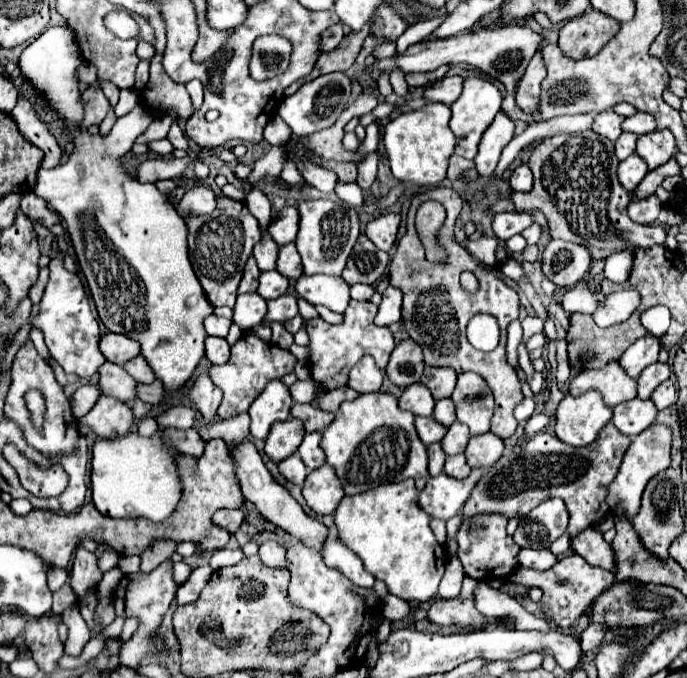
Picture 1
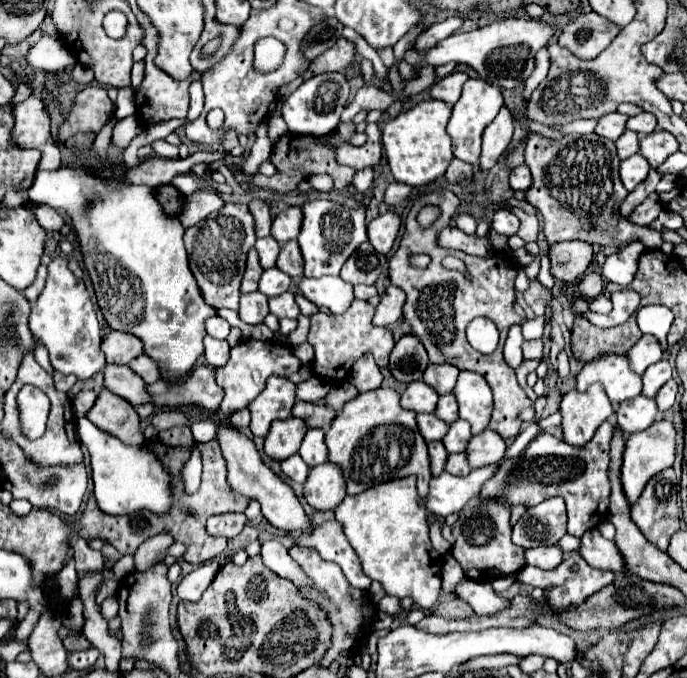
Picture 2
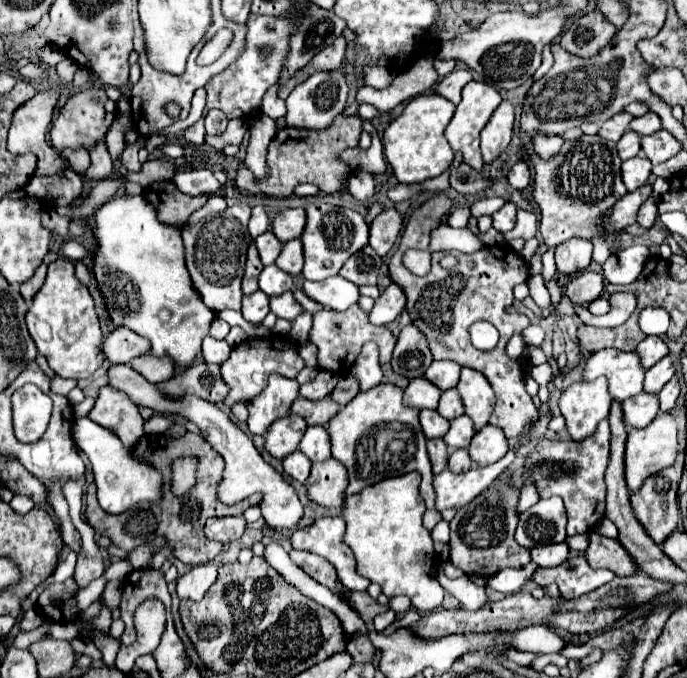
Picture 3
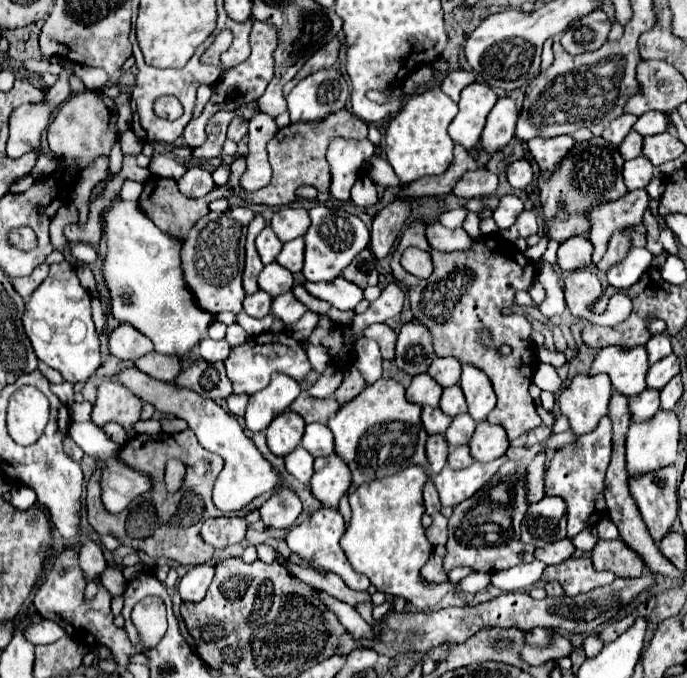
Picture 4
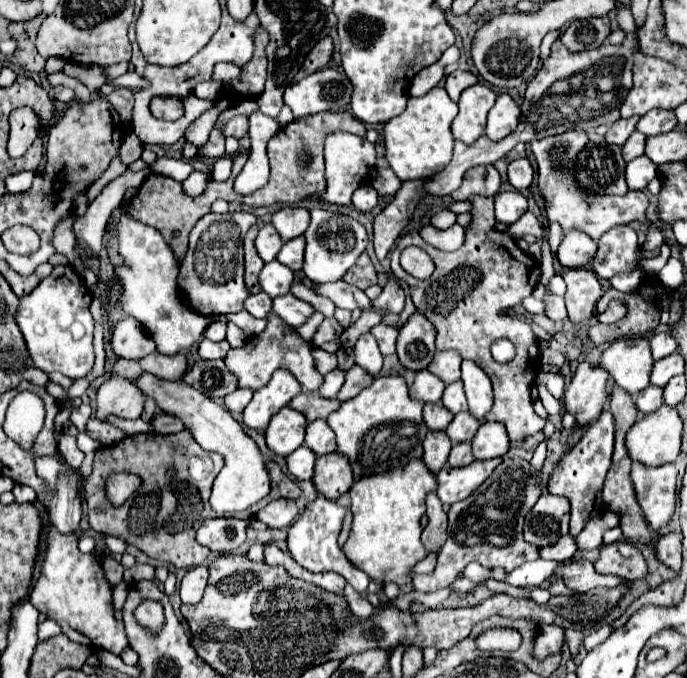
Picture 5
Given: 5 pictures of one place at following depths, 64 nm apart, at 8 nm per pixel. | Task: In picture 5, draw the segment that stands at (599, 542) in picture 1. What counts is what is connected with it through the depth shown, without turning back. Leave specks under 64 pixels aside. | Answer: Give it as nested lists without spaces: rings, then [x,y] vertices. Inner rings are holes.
[[[620,540],[614,544],[602,544],[600,556],[594,562],[596,572],[616,574],[624,580],[642,580],[648,574],[647,563],[639,548]]]

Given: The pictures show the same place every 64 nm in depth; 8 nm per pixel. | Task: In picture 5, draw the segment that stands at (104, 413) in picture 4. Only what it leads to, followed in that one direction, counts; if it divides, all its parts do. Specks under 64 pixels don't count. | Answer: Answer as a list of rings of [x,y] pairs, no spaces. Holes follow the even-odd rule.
[[[110,376],[98,388],[96,396],[96,418],[106,420],[106,416],[118,416],[126,420],[136,420],[142,414],[146,396],[126,378]]]

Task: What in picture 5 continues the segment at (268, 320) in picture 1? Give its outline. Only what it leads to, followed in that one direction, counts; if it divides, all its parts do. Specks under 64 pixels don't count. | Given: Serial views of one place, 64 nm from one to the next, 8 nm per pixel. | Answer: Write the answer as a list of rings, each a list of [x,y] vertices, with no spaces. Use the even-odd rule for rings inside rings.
[[[284,294],[280,298],[274,298],[272,310],[292,328],[298,328],[300,324],[304,324],[304,320],[308,320],[308,316],[314,312],[314,308],[308,302],[298,300],[292,294]]]

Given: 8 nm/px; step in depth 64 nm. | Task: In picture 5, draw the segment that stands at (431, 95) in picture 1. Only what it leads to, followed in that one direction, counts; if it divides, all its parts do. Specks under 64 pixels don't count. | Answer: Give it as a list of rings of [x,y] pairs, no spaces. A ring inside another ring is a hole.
[[[456,70],[456,72],[452,72],[452,74],[448,74],[448,76],[446,76],[446,84],[444,84],[444,88],[446,88],[448,96],[450,96],[454,102],[458,102],[458,98],[460,98],[462,90],[466,90],[466,88],[474,86],[476,82],[478,82],[478,78],[476,78],[472,72]]]

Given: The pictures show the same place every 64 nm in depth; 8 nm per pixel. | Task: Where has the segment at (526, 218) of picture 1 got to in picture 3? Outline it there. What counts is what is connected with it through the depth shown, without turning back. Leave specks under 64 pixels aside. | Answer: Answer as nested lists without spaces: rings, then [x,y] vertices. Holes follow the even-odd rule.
[[[508,202],[504,208],[500,208],[498,212],[494,212],[492,214],[492,218],[494,218],[494,228],[498,230],[498,232],[510,232],[512,228],[514,228],[514,224],[516,224],[516,206],[512,204],[512,202]]]

